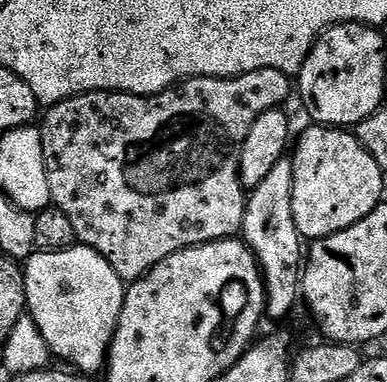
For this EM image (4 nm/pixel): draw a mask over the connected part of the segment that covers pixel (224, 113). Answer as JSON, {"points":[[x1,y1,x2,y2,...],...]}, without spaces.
{"points":[[255,69,255,73,243,73,230,79,186,79,157,95,129,95,125,91,88,91,54,103,46,110,49,112,46,113,45,120,43,115,39,123,43,137,43,161,47,165,47,185,51,185,52,206,67,213,77,234,78,244,90,247,95,253,102,255,107,265,111,265,119,278,126,281,141,279,155,265,167,261,167,257,188,247,240,236,247,202,246,188,241,186,241,180,237,178,243,141,247,141,251,125,255,125,262,113,285,105,289,94,294,94,294,91,294,80,279,69]]}

